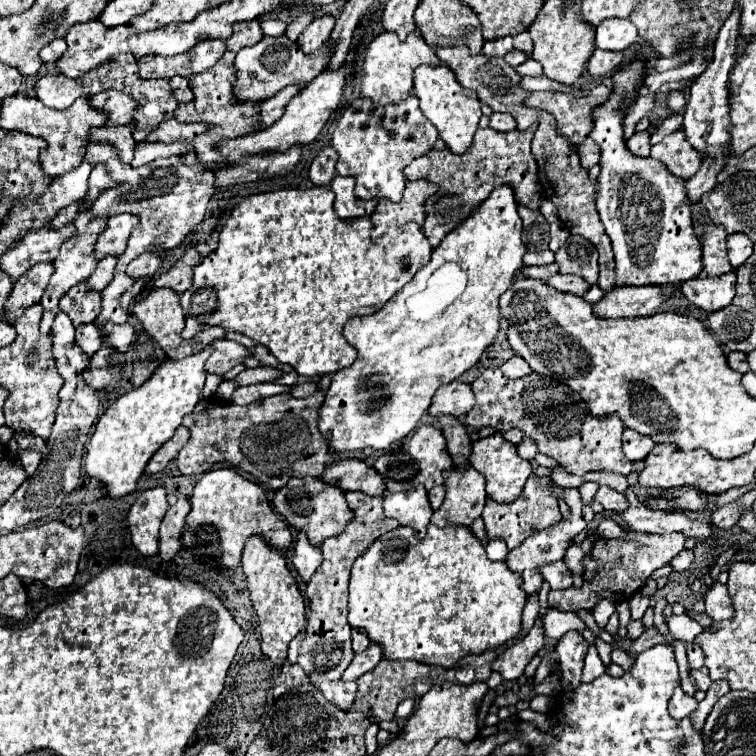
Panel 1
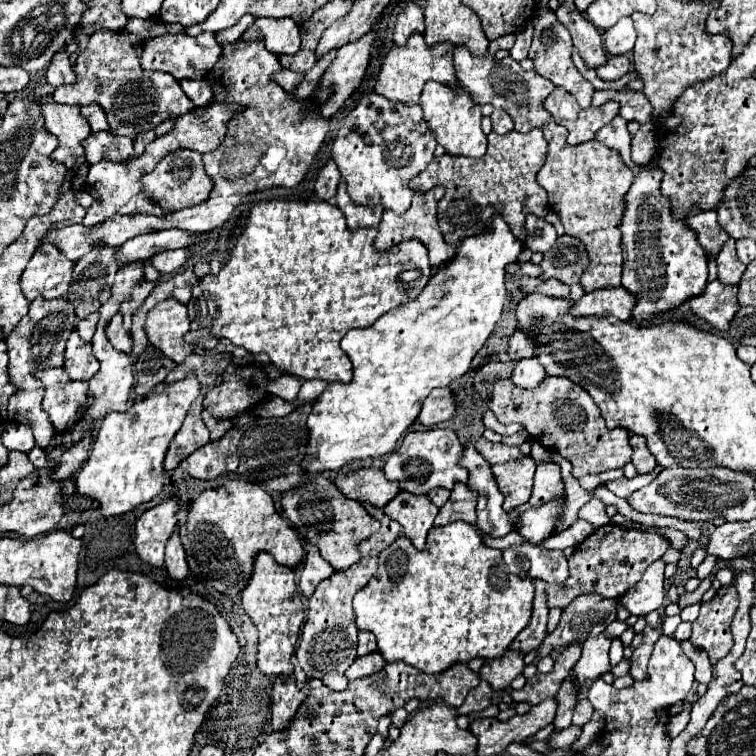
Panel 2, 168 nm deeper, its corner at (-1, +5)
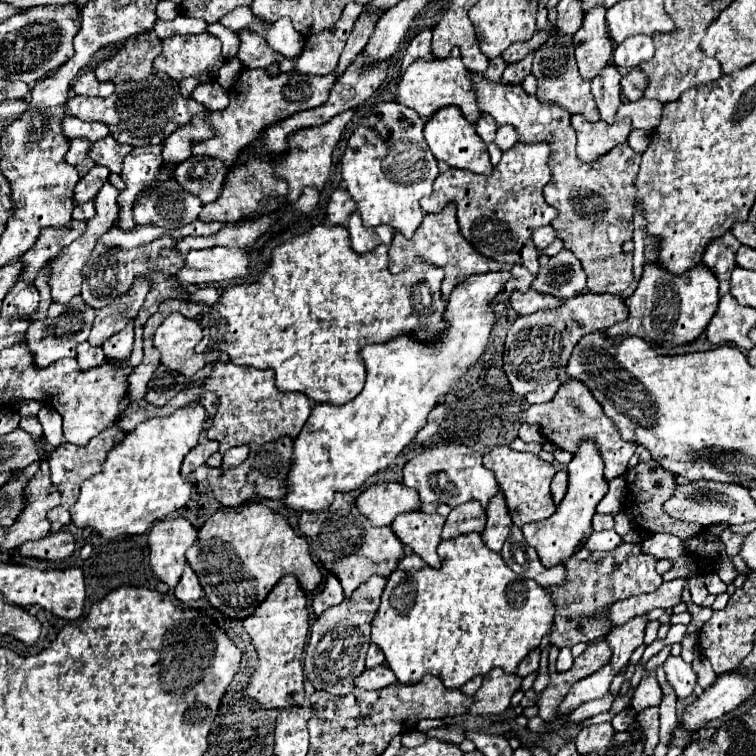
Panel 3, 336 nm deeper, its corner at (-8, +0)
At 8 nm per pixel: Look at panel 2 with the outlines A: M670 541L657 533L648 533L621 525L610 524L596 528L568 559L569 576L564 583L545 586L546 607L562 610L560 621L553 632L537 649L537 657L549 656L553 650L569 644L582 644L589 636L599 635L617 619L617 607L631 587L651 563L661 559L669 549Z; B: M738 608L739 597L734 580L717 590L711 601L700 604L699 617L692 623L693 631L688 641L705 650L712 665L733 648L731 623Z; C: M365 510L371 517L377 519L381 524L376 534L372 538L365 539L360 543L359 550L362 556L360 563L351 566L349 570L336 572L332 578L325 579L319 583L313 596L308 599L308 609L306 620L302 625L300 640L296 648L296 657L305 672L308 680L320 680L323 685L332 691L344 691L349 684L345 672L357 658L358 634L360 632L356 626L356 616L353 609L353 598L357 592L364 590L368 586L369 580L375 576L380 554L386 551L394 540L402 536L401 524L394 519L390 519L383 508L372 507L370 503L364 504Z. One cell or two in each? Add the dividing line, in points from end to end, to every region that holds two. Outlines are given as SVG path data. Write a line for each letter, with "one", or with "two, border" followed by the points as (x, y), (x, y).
A: two, border (619, 598), (603, 596), (597, 592), (588, 592), (576, 596), (562, 610)
B: one
C: one

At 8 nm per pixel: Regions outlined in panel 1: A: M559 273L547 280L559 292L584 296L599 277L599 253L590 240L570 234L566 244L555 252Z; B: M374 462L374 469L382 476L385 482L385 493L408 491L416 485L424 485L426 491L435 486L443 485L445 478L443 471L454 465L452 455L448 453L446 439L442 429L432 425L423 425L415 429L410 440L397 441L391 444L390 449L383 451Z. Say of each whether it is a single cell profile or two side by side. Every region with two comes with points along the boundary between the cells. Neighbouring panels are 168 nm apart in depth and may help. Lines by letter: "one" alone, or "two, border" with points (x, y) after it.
A: two, border (559, 273), (579, 275), (590, 285)
B: one

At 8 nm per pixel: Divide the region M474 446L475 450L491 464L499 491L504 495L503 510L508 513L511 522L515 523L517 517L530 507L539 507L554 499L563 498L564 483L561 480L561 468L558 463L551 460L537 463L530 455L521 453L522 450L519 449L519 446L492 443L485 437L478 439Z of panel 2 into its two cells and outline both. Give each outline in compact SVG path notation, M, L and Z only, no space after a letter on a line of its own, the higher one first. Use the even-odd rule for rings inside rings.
M485 437L478 439L474 443L474 446L475 450L491 464L491 469L497 480L499 491L504 495L503 510L506 511L506 513L509 513L520 505L526 505L532 495L537 462L534 461L530 455L521 453L522 450L519 449L519 446L516 447L499 442L492 443Z
M551 460L538 462L529 502L526 505L516 507L514 511L508 513L511 522L515 523L517 517L525 510L530 509L530 507L539 507L554 499L563 498L564 483L561 477L561 468L558 463L554 463Z

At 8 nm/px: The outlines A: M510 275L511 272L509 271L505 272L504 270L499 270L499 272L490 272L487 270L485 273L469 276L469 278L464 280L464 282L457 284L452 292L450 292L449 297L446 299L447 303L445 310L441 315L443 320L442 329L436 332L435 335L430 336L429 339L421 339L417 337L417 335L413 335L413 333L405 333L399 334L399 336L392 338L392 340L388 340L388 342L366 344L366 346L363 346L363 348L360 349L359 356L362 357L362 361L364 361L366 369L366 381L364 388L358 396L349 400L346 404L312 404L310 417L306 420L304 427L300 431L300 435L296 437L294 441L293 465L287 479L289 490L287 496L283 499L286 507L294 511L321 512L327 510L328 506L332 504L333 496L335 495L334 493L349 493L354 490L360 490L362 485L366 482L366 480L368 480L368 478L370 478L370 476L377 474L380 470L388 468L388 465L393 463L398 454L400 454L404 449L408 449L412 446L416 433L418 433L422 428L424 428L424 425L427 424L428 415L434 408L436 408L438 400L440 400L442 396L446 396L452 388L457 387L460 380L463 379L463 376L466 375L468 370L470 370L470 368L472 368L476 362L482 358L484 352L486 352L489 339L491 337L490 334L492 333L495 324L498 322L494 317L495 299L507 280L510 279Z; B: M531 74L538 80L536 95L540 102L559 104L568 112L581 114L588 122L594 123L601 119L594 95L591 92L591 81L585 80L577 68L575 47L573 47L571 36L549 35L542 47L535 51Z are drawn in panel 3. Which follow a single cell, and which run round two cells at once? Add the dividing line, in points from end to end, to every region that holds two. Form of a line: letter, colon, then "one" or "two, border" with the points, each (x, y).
A: one
B: one

